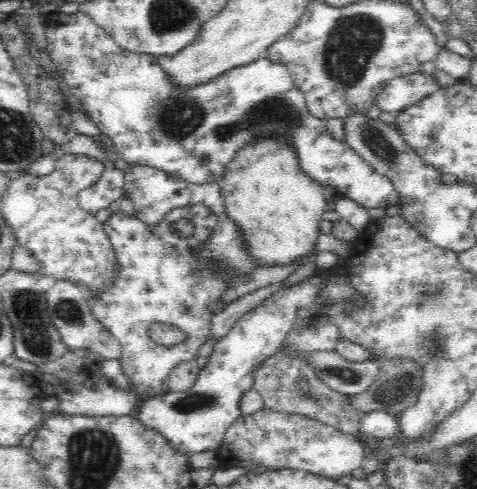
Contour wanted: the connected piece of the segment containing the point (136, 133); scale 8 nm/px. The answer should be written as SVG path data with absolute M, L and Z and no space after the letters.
M56 10L44 15L43 52L54 62L55 72L64 78L72 94L82 103L87 116L100 132L112 139L116 154L128 165L155 168L194 184L220 182L224 169L240 147L260 135L278 133L294 145L300 167L308 176L322 187L332 186L336 190L335 199L349 198L366 210L386 209L397 204L398 195L393 184L374 172L345 142L330 136L324 122L308 114L304 97L292 84L290 73L283 64L260 58L242 67L232 68L196 88L175 90L157 57L120 48L86 13L76 10L66 14Z

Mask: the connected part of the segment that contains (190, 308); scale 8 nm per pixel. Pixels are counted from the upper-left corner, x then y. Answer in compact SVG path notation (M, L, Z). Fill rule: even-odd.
M203 204L175 208L158 226L147 226L122 211L113 213L104 223L112 247L116 249L120 272L118 280L110 284L106 292L88 301L95 318L120 344L119 362L124 377L130 380L130 389L140 402L170 393L170 376L180 364L196 359L196 352L208 342L212 316L226 306L220 296L228 288L227 280L221 274L213 276L209 270L201 270L199 264L203 260L193 260L197 246L210 236L216 223L216 213ZM180 220L192 223L190 236L182 237L172 229L172 224ZM154 324L176 328L184 337L182 342L174 346L157 344L150 337L150 328Z

